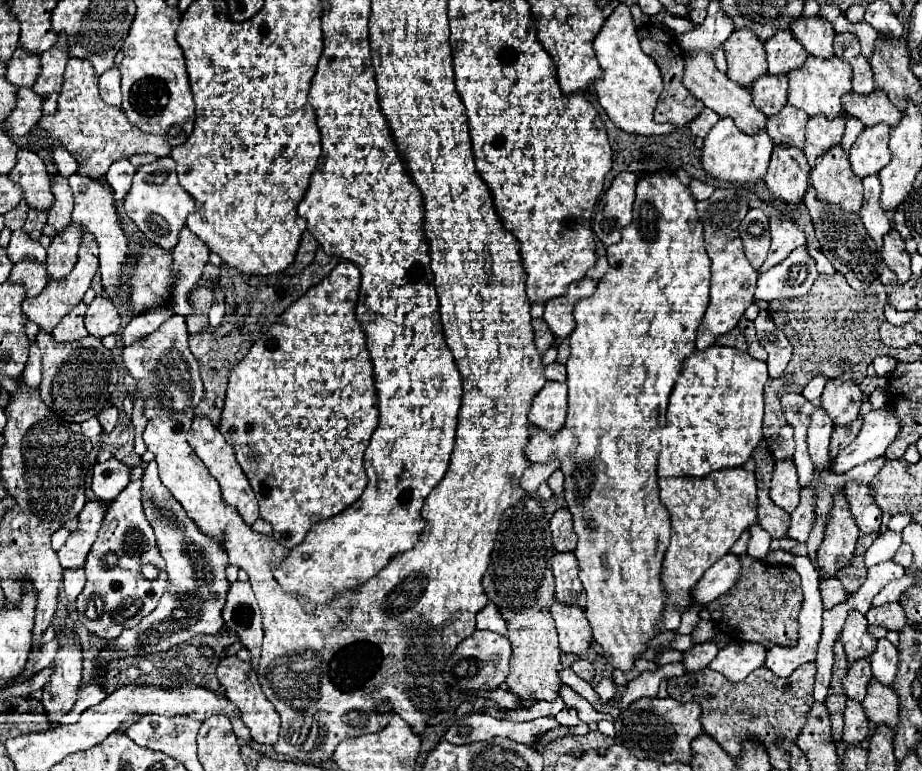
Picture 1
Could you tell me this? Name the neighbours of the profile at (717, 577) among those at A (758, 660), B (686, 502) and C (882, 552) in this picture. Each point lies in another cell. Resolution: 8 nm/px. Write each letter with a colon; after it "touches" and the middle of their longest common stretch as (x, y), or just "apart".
A: apart
B: touches (701, 577)
C: apart

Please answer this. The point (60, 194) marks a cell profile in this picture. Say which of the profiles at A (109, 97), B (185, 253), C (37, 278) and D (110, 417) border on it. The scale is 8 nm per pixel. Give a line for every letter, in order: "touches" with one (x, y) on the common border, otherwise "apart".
A: apart
B: apart
C: apart
D: apart

